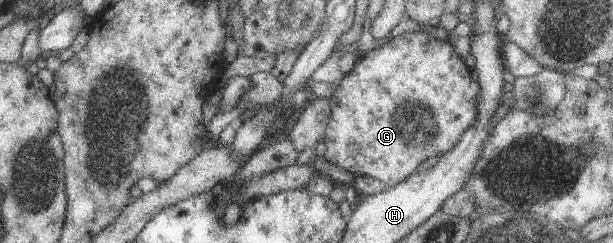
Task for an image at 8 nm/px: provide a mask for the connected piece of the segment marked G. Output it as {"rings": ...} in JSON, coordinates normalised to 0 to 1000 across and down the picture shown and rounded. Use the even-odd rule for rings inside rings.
{"rings":[[[685,128],[661,132],[639,156],[626,185],[613,193],[597,222],[586,226],[576,284],[561,309],[556,342],[553,342],[553,358],[546,362],[537,407],[542,461],[538,465],[538,494],[533,510],[532,543],[529,547],[527,576],[532,597],[532,626],[527,642],[537,675],[543,671],[543,679],[550,679],[550,687],[556,687],[556,695],[563,695],[563,704],[571,704],[579,724],[612,733],[631,761],[633,774],[648,761],[653,745],[662,741],[664,728],[677,708],[677,691],[688,663],[700,654],[700,646],[723,638],[736,621],[746,588],[752,580],[759,535],[767,527],[768,510],[775,498],[780,453],[777,391],[781,383],[783,358],[777,333],[768,325],[768,296],[770,288],[762,276],[757,243],[742,210],[741,185],[736,173],[710,156],[705,144]],[[573,588],[586,597],[586,630],[579,642],[569,634],[568,605],[573,605]]]}

